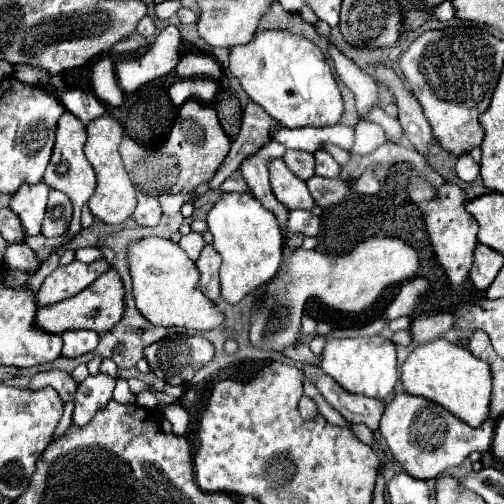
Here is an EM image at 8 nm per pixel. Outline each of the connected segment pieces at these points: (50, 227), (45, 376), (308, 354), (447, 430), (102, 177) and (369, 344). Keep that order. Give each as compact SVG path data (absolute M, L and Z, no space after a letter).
M51 190L41 234L47 236L47 238L63 236L67 232L67 228L69 228L71 212L73 212L73 208L71 208L69 198L59 190Z
M53 368L53 370L49 370L49 372L39 372L37 376L31 378L31 384L29 384L29 388L33 388L33 390L37 390L37 388L45 388L45 386L55 388L55 390L59 392L61 400L67 402L67 400L73 398L75 388L77 388L77 382L71 378L69 372Z
M303 342L295 345L295 348L285 348L283 354L291 360L297 360L297 362L307 362L307 364L313 364L313 366L319 366L319 358L309 350L309 346Z
M405 392L395 394L379 422L379 432L391 448L393 458L415 478L435 478L437 474L459 466L471 452L487 452L491 448L493 430L495 422L489 418L479 428L471 428L447 408Z
M101 116L87 124L85 156L93 164L93 170L97 174L97 190L87 204L93 212L93 216L97 216L99 220L103 220L107 224L121 224L123 220L127 220L133 214L135 204L137 204L137 190L135 190L133 182L129 180L129 176L123 168L121 156L119 156L121 138L123 138L123 128L111 116Z
M383 336L329 338L321 354L321 368L347 392L385 400L397 384L397 346Z

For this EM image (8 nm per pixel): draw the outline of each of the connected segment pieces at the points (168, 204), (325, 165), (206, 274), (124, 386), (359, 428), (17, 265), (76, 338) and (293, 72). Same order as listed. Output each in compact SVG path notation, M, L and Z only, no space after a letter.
M177 194L177 196L159 196L159 204L161 204L161 208L163 208L163 214L167 214L167 216L173 216L173 214L177 214L179 210L181 210L181 206L183 206L183 202L185 202L185 194Z
M315 152L315 174L317 176L325 176L325 178L339 178L339 164L333 160L331 154L323 152Z
M205 244L203 252L199 254L197 268L201 272L201 288L211 300L219 300L221 290L219 290L219 266L221 266L221 256L215 252L211 244Z
M117 379L113 399L122 404L135 403L136 396L131 392L127 380Z
M353 424L350 426L351 432L361 440L361 442L373 447L375 444L373 432L364 424Z
M11 244L5 250L5 264L11 270L35 274L41 268L41 260L35 256L35 252L27 244Z
M71 330L71 332L63 332L61 336L63 336L63 356L67 358L93 352L99 342L97 332L91 330Z
M261 30L249 44L229 52L229 72L241 82L247 96L265 108L285 128L329 126L343 114L343 100L321 48L289 30Z

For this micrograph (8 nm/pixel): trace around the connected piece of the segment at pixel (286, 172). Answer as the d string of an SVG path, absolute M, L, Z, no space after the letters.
M275 158L269 164L269 180L271 180L271 188L273 194L277 196L277 200L287 206L289 210L295 208L303 208L303 210L311 210L313 208L313 198L305 186L303 180L299 180L283 160Z

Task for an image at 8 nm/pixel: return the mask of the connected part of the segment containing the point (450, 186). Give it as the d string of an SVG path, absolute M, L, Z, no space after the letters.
M445 182L443 186L435 188L435 200L429 200L425 204L425 226L429 232L429 240L453 288L459 288L463 280L469 276L469 270L473 264L473 250L477 246L479 226L475 224L475 218L465 210L465 206L467 206L465 192L453 182Z

